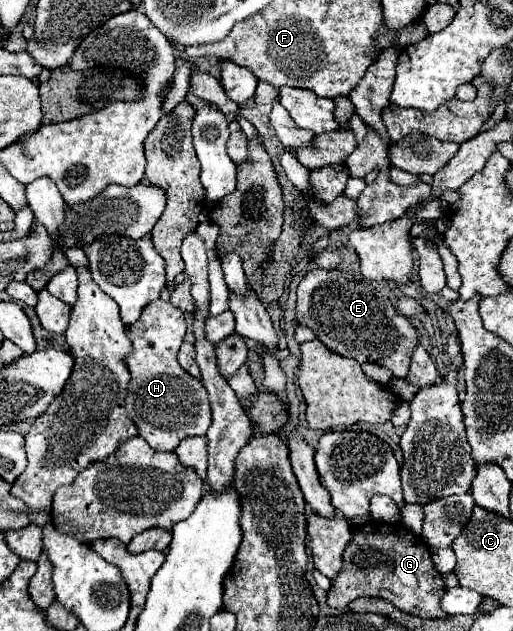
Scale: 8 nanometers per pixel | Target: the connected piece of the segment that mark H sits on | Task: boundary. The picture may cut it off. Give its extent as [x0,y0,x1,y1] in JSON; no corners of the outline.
[126,299,212,451]

